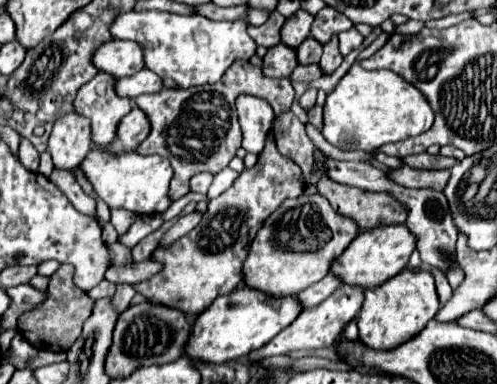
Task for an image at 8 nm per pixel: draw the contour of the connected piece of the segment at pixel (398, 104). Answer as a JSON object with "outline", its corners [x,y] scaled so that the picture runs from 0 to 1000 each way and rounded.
{"outline":[[[783,91],[765,94],[718,148],[706,182],[686,203],[678,229],[658,250],[650,281],[650,354],[682,391],[730,391],[751,396],[783,370],[807,370],[827,354],[851,349],[871,328],[875,297],[859,255],[819,208],[787,182],[734,182],[724,159],[746,148],[767,128]]]}

